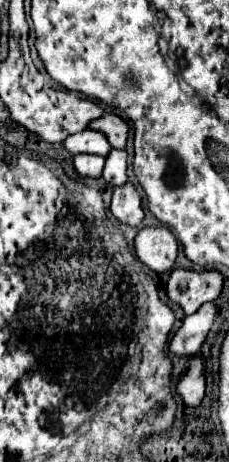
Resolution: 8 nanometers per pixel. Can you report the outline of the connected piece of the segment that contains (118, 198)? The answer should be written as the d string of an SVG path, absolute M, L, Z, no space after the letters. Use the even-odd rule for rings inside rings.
M131 182L117 186L113 190L109 210L115 216L115 220L121 224L127 224L127 226L139 226L141 224L141 220L143 220L141 196Z

